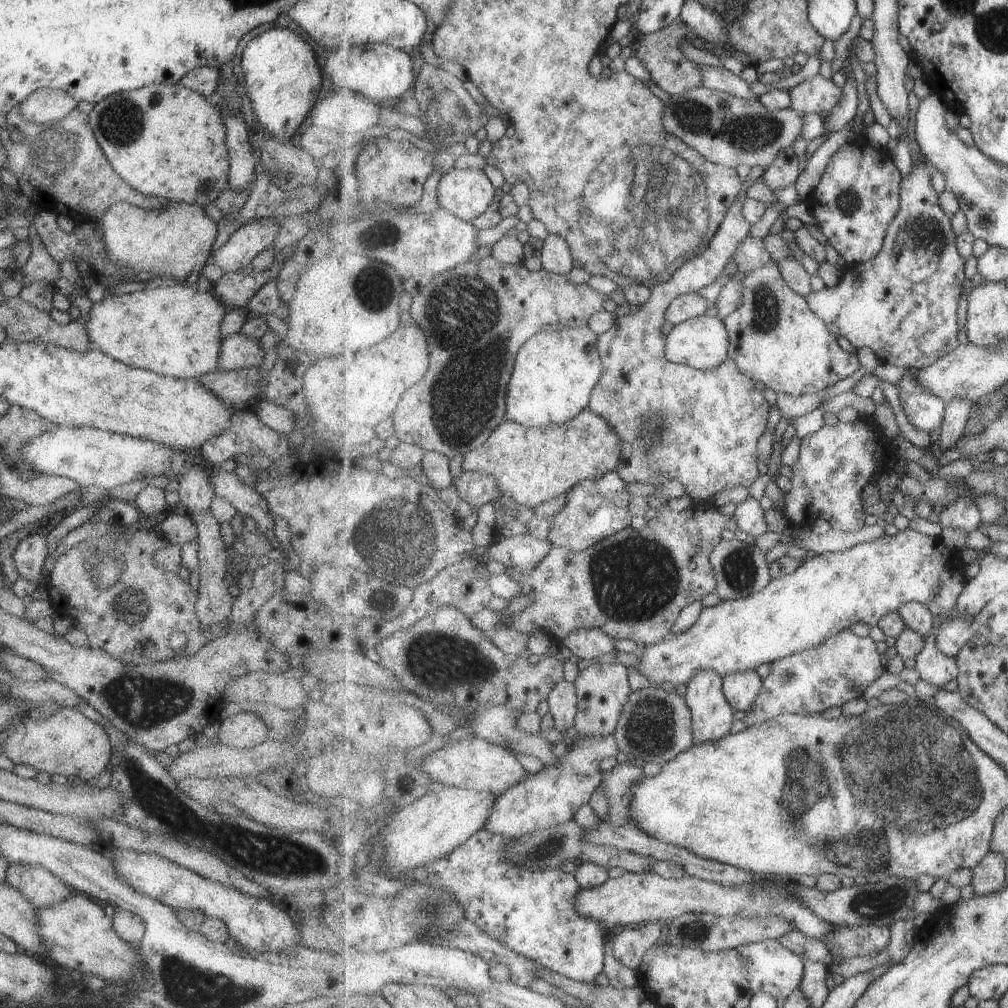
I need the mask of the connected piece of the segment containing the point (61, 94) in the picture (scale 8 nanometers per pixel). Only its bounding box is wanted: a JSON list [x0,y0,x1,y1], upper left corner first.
[18,89,77,125]

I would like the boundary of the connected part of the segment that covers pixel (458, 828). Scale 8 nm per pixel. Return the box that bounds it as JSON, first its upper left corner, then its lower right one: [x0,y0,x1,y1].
[382,785,499,879]

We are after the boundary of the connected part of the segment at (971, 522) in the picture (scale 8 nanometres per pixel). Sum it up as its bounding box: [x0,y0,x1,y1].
[941,497,983,532]

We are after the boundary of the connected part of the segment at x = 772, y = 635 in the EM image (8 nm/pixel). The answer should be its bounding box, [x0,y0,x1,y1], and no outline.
[633,528,968,688]

